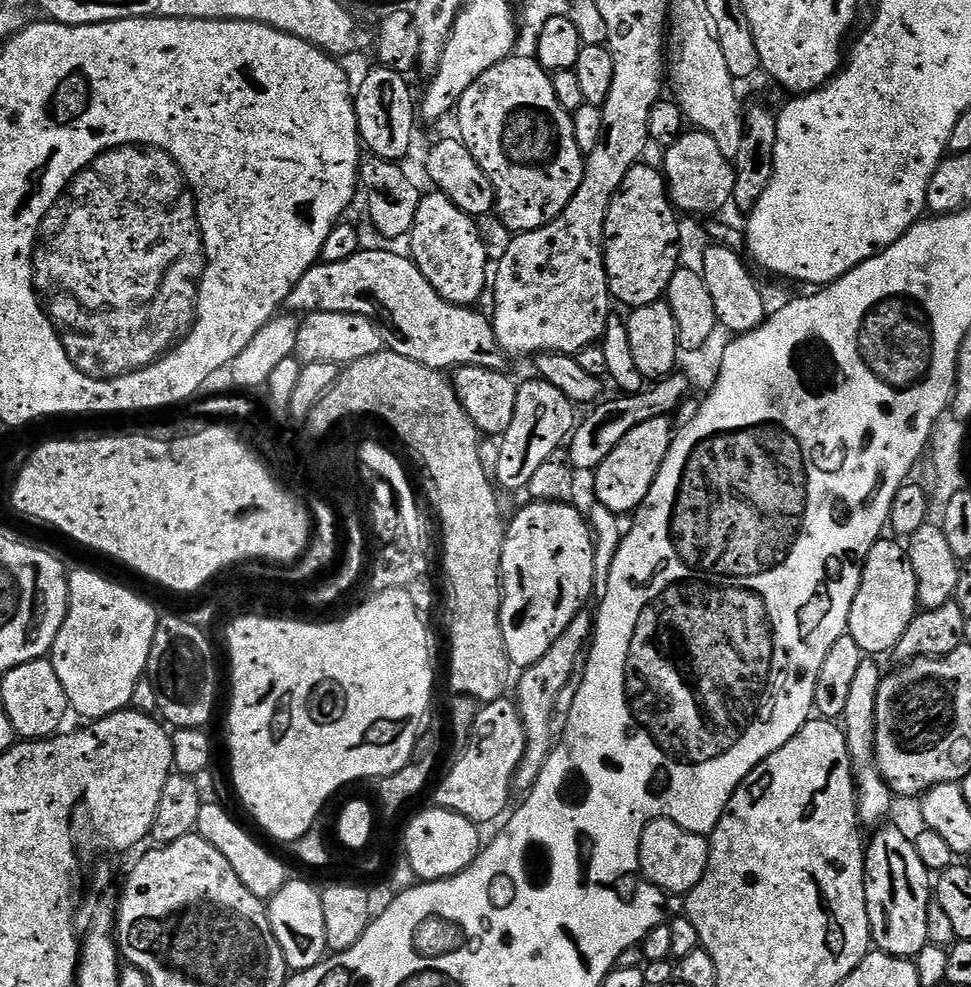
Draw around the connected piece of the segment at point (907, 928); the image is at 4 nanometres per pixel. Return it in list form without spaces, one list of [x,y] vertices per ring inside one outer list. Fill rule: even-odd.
[[[879,827],[865,849],[864,885],[866,886],[867,917],[870,918],[873,945],[884,953],[904,959],[915,958],[928,944],[927,919],[932,903],[932,876],[924,862],[920,860],[910,836],[906,836],[898,827]]]

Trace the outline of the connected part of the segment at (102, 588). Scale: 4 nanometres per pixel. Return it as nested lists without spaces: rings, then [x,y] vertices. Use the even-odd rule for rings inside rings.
[[[88,568],[68,572],[68,613],[52,643],[50,659],[73,713],[91,722],[131,705],[134,690],[148,671],[157,623],[155,606],[138,593]]]

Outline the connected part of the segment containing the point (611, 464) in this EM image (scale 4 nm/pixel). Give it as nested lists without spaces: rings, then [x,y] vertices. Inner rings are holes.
[[[666,416],[650,418],[650,422],[634,426],[634,430],[630,430],[630,434],[626,434],[626,438],[622,438],[614,450],[610,450],[608,457],[594,470],[596,503],[617,514],[635,513],[646,494],[650,494],[650,486],[654,486],[658,470],[662,470],[662,462],[666,462],[674,435],[672,422]]]

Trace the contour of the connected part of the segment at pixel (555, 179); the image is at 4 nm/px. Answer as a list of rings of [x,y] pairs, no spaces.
[[[511,55],[492,66],[458,100],[454,117],[460,123],[459,139],[470,150],[474,162],[482,166],[486,178],[494,186],[495,215],[514,234],[533,232],[558,218],[582,186],[585,153],[580,151],[578,138],[574,138],[572,113],[567,112],[554,98],[554,86],[549,73],[531,55]]]

